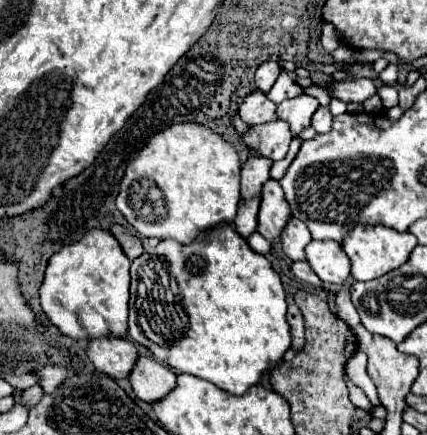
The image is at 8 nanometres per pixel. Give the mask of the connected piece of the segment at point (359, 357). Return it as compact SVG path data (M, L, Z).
M355 350L355 354L347 360L347 366L345 366L349 378L367 394L367 398L371 400L371 404L381 404L377 400L377 392L375 392L375 386L367 374L367 356L361 352L361 350Z

